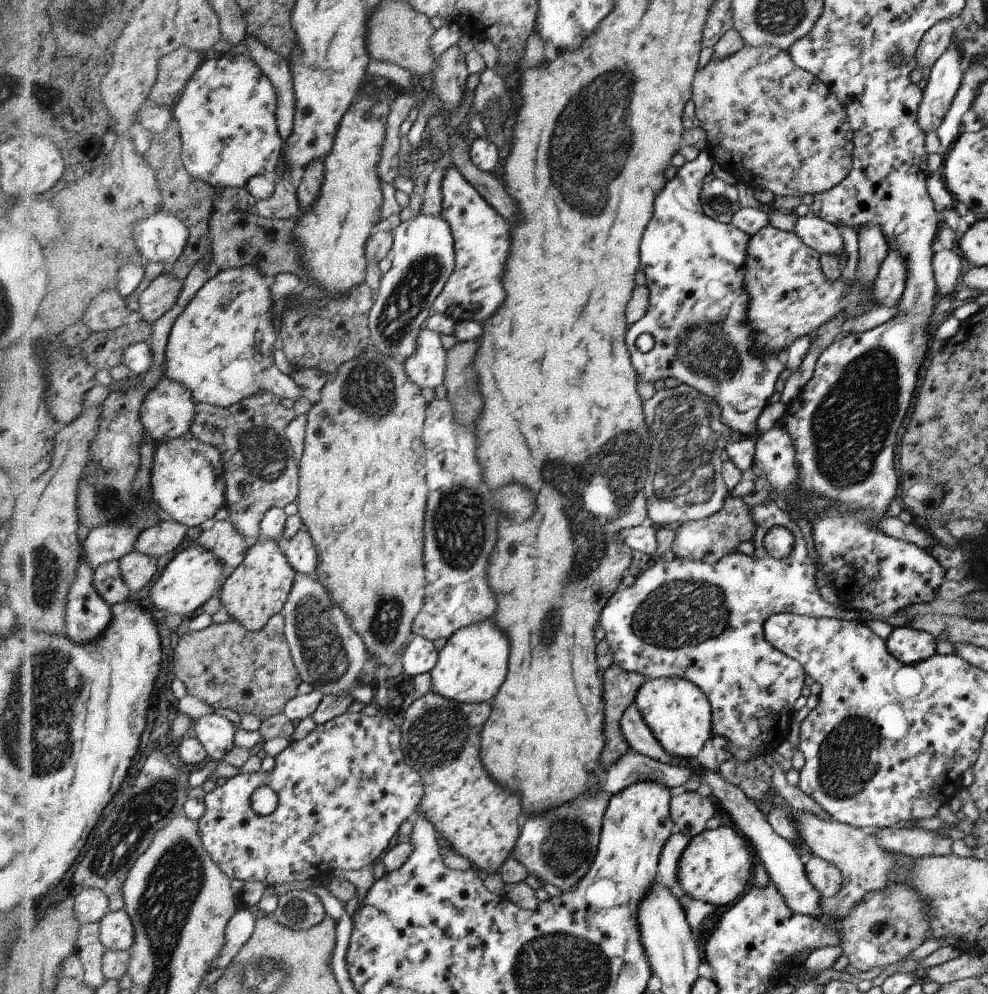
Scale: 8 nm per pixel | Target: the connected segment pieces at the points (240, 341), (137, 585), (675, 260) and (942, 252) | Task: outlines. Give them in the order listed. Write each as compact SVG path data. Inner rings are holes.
M253 265L216 271L214 278L200 290L188 310L178 318L168 348L167 376L182 382L192 390L197 403L210 403L219 407L231 407L258 392L270 390L278 398L294 401L303 397L303 387L290 375L283 374L272 358L272 346L278 340L272 326L273 296L266 274Z
M138 550L125 556L121 562L122 574L134 594L142 592L160 572L158 558Z
M708 150L702 151L693 161L686 161L680 168L678 168L678 174L666 182L664 188L666 188L666 194L662 194L662 198L658 198L658 214L654 214L653 220L650 221L650 230L646 230L646 238L642 238L640 253L642 270L645 273L646 284L649 290L649 306L646 310L644 318L638 320L633 324L633 328L630 329L630 354L633 355L633 364L636 368L637 376L642 380L648 380L648 382L658 382L658 380L666 380L666 378L676 378L683 384L688 384L696 390L700 390L702 394L709 395L712 400L716 400L718 405L722 408L722 422L726 426L730 426L732 430L740 432L741 435L750 435L753 438L756 437L756 422L758 416L762 414L762 410L771 402L774 402L774 398L771 398L773 394L778 394L778 382L782 382L785 377L788 376L788 354L783 350L780 352L768 352L768 350L758 350L758 344L756 344L756 332L748 326L747 314L748 312L748 292L745 289L745 263L748 257L749 241L751 236L746 234L745 231L740 230L732 223L718 222L717 219L710 218L701 206L701 189L704 183L704 178L708 176L708 173L713 170L713 166L716 164L713 156ZM640 334L650 334L654 338L654 347L646 354L642 354L636 347L636 338Z
M940 248L932 260L936 286L940 296L953 296L958 288L960 276L966 269L964 258L958 256L953 248Z

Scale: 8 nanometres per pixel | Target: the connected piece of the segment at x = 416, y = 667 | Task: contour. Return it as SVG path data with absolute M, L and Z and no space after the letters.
M415 637L402 651L402 666L408 676L429 673L436 666L438 651L431 640Z

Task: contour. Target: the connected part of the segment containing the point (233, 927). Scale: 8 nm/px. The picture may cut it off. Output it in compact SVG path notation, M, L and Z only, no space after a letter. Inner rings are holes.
M243 906L234 915L228 930L226 930L226 944L220 956L210 966L210 971L226 968L232 963L234 957L250 942L256 932L257 922L261 914L255 908Z

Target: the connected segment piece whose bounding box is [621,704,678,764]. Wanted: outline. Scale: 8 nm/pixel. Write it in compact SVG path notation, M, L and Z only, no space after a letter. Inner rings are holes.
M634 704L625 710L624 717L621 719L621 730L634 752L663 764L671 764L672 760L678 759L664 752L664 748L654 738L654 734L650 732L650 728Z

